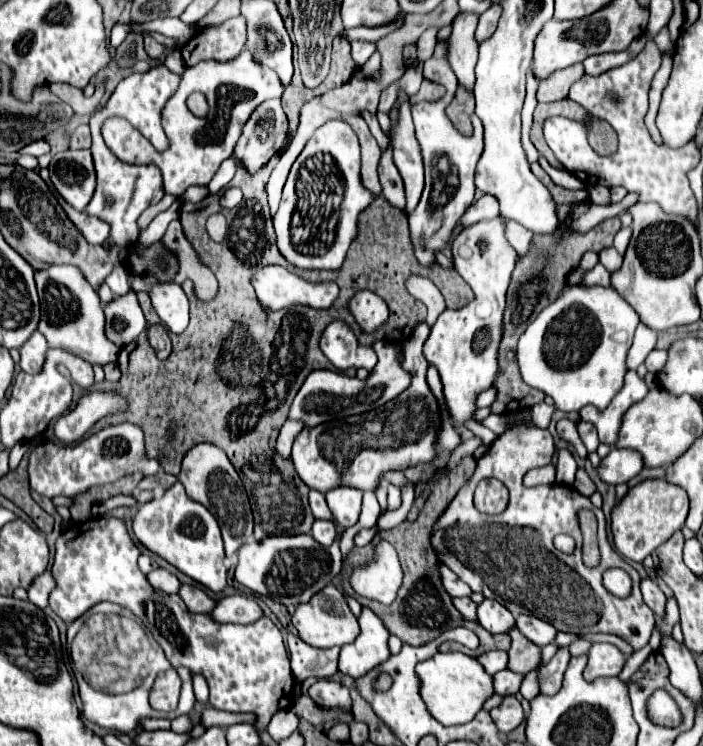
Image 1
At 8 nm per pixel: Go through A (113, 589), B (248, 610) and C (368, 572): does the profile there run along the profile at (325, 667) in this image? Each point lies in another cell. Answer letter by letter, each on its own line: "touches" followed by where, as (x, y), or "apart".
A: touches (288, 659)
B: apart
C: apart

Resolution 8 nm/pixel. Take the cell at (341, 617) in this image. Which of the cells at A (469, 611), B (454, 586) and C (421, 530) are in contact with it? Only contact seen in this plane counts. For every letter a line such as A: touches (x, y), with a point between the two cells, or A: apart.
A: apart
B: apart
C: touches (339, 589)

